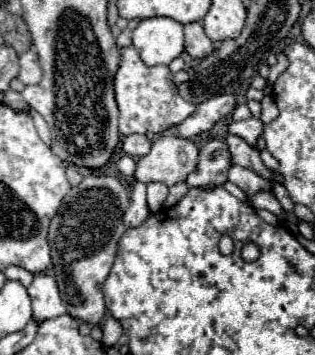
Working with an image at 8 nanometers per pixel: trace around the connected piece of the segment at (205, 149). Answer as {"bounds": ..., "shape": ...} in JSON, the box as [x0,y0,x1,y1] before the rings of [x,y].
{"bounds":[187,139,233,187],"shape":[[[211,139],[201,147],[197,169],[187,177],[189,187],[205,187],[205,185],[223,185],[227,181],[229,167],[233,165],[229,147],[221,139]]]}

